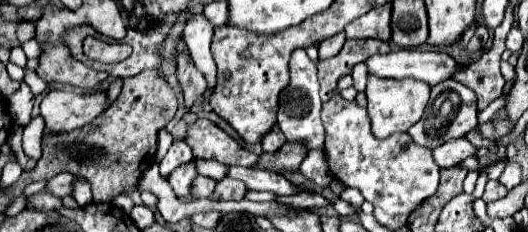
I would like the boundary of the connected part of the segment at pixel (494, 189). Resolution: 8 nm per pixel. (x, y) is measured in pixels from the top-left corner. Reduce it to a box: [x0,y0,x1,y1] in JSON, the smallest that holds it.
[482,180,508,203]

